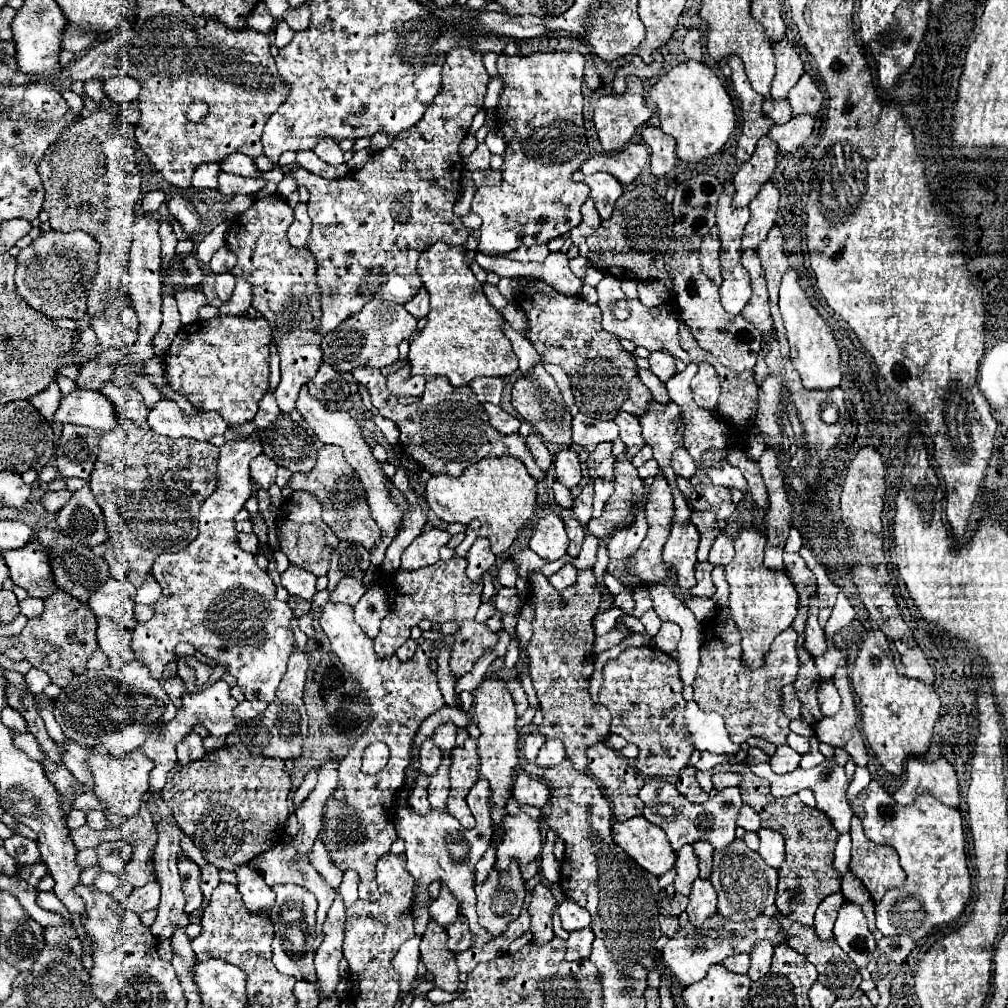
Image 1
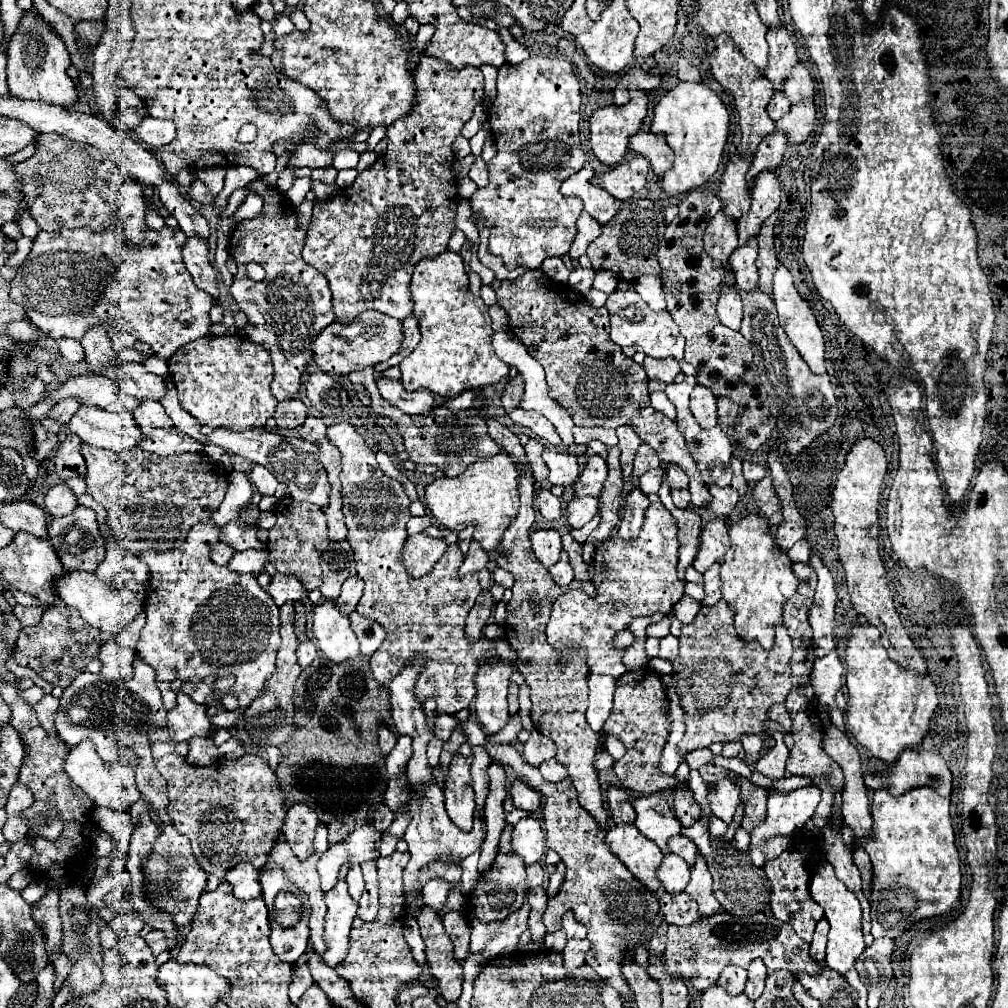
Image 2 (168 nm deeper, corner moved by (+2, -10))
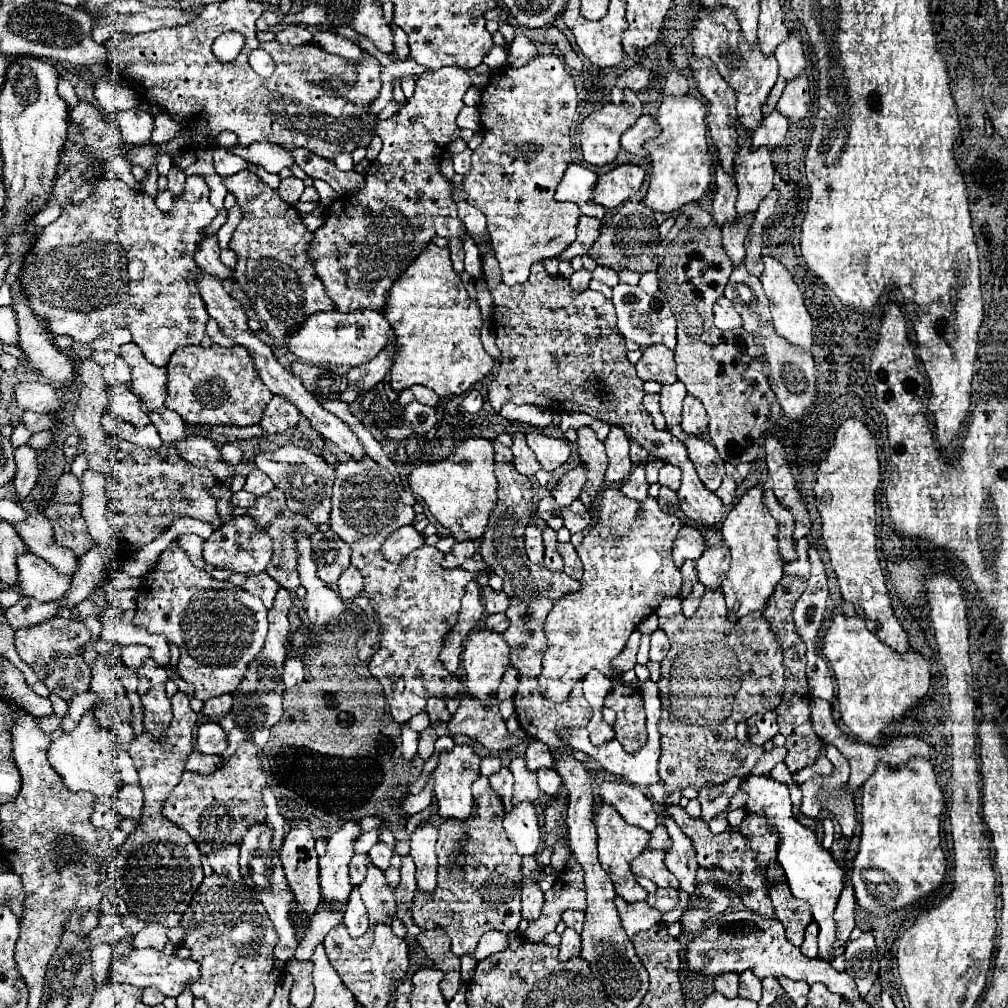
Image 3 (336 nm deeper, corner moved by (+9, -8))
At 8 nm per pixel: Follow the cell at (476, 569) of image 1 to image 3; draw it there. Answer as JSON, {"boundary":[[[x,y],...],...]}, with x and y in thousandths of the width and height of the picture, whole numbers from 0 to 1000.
{"boundary":[[[468,536],[452,538],[450,544],[442,550],[438,562],[440,562],[440,563],[456,563],[464,554],[468,554],[470,548],[472,548],[472,540],[470,540]]]}

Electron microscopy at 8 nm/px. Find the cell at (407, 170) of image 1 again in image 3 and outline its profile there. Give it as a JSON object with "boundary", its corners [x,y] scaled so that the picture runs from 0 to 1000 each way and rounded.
{"boundary":[[[442,65],[433,71],[425,69],[417,73],[411,95],[403,99],[395,113],[375,121],[373,133],[379,137],[379,149],[375,157],[369,159],[361,175],[361,185],[353,190],[333,196],[321,208],[321,222],[312,230],[312,238],[306,244],[306,254],[335,310],[349,310],[355,306],[381,310],[389,280],[395,278],[395,274],[413,258],[413,254],[425,246],[429,236],[456,236],[458,228],[462,228],[452,212],[448,183],[437,173],[435,167],[442,145],[454,127],[452,117],[460,107],[460,93],[466,85],[466,73],[456,65]]]}

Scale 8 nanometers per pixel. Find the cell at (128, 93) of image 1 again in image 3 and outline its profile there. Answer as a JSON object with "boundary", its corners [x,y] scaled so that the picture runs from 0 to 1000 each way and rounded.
{"boundary":[[[129,107],[111,115],[121,129],[121,139],[127,143],[143,143],[149,139],[151,115],[141,107]]]}

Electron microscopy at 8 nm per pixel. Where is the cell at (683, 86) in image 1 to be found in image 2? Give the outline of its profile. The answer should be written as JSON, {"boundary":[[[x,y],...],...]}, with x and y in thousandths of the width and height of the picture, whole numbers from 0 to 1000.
{"boundary":[[[697,81],[672,83],[650,105],[650,117],[646,123],[648,133],[656,133],[664,147],[670,151],[668,167],[658,173],[658,188],[662,194],[674,194],[678,190],[695,187],[711,171],[717,145],[723,135],[723,111],[715,97]]]}

